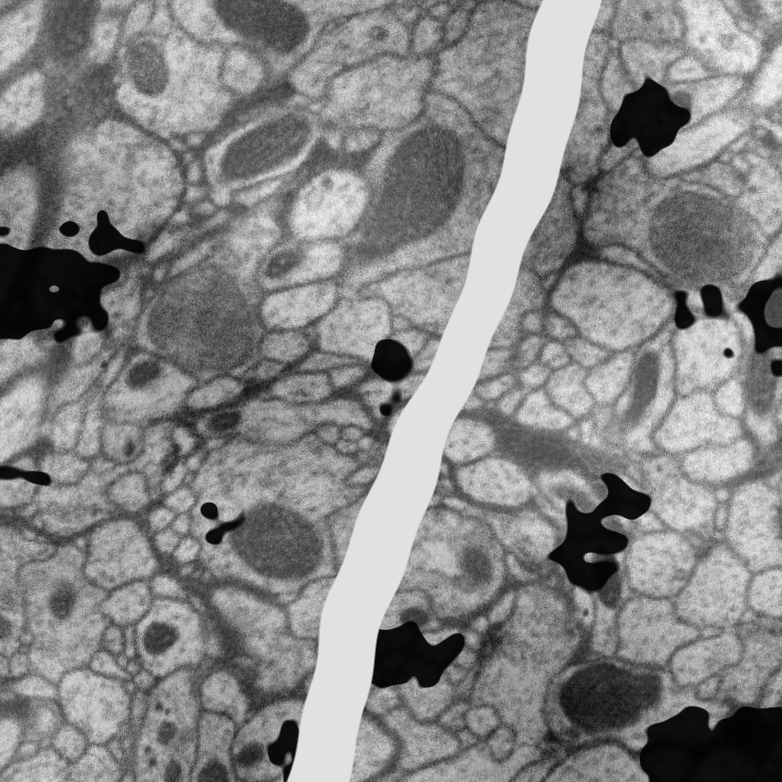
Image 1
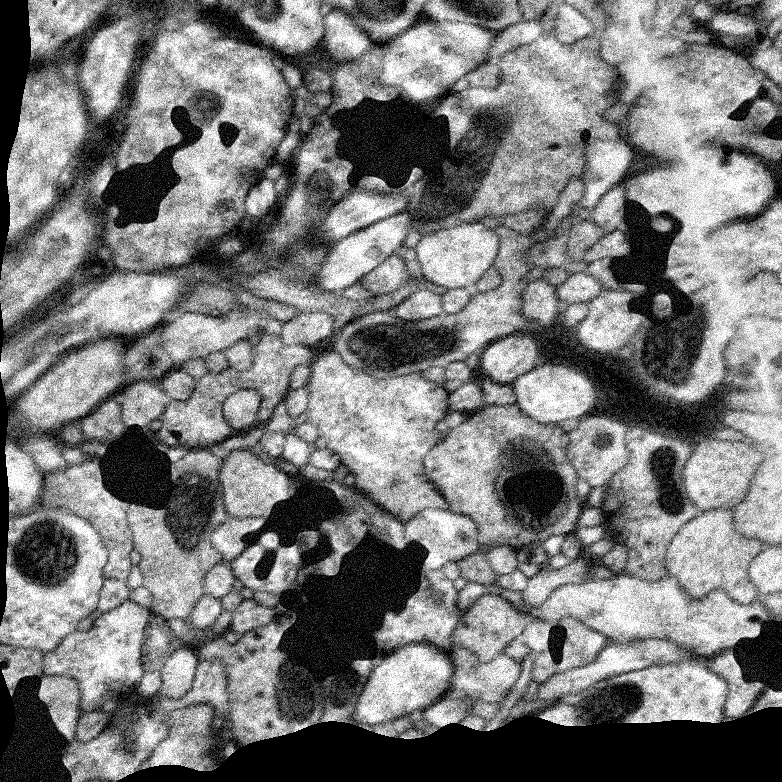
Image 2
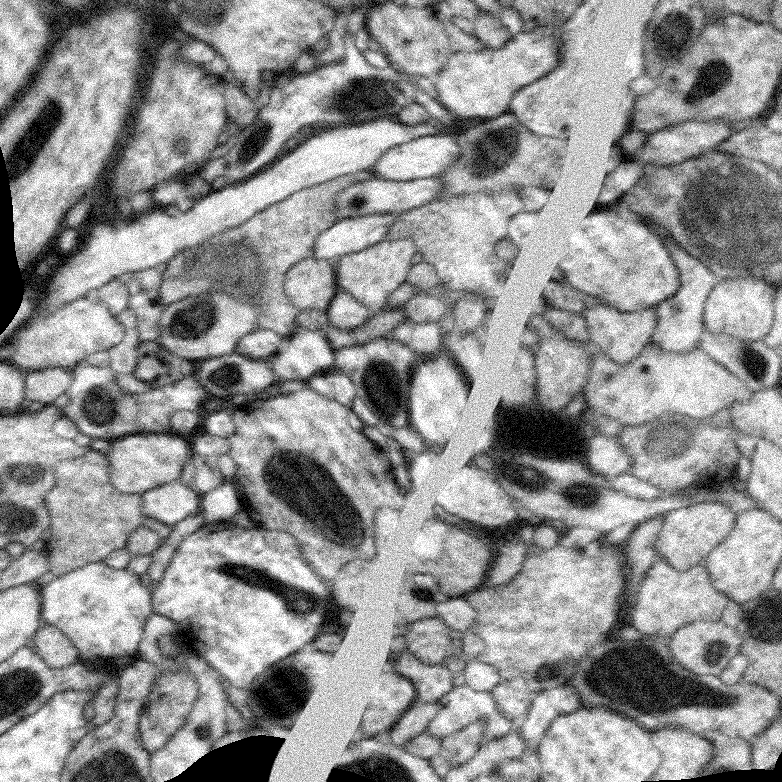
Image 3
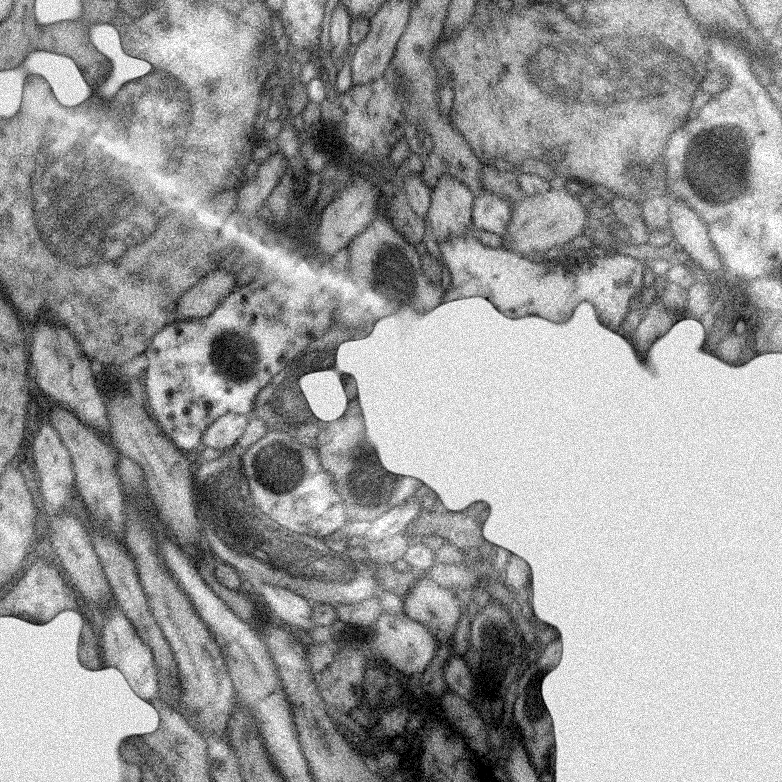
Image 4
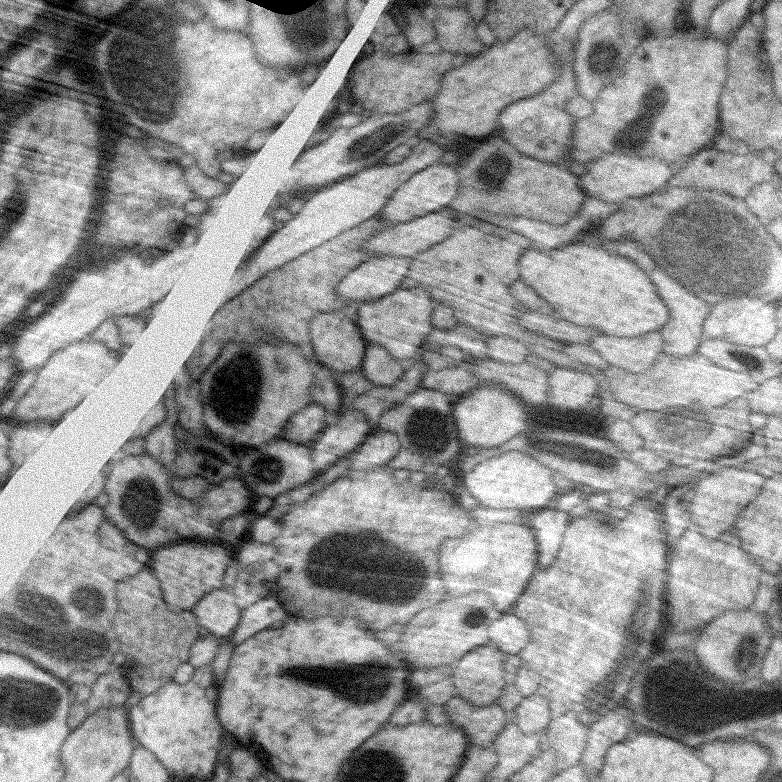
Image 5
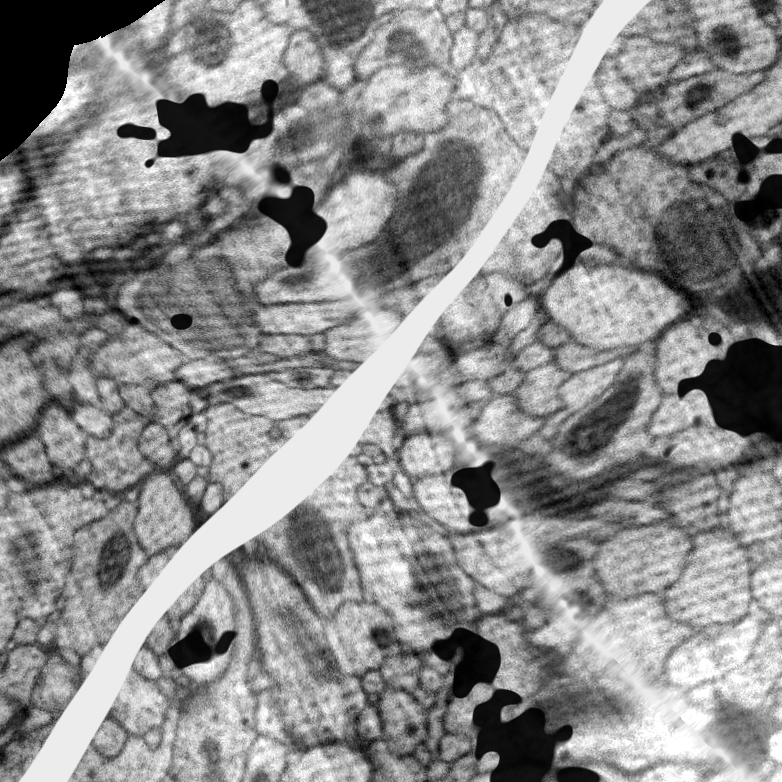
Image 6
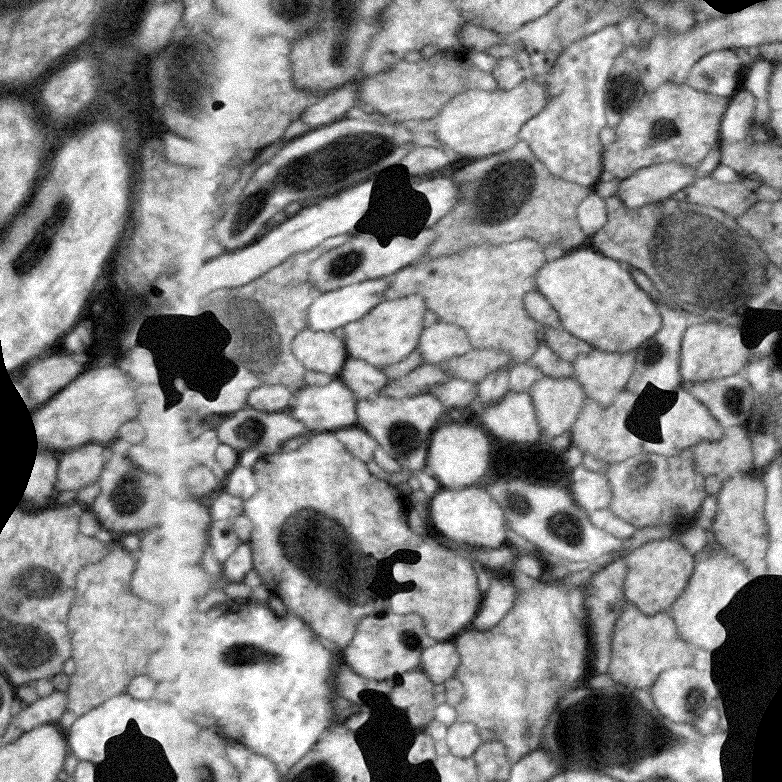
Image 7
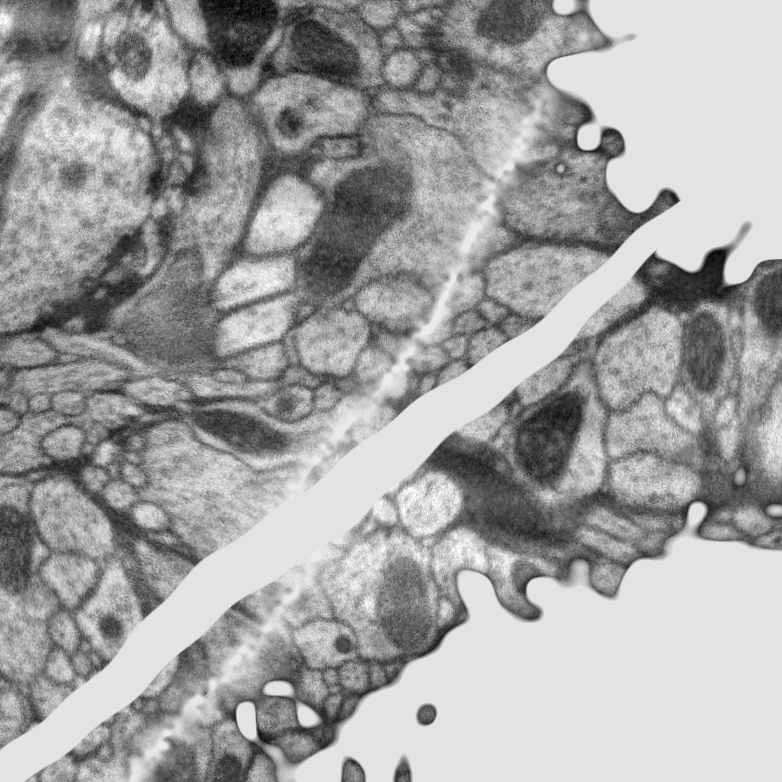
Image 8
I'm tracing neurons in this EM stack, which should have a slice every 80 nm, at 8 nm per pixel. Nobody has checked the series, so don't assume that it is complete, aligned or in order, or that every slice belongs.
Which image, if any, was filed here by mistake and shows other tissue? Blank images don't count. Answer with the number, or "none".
4

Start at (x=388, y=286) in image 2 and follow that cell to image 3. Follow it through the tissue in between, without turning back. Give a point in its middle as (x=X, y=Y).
(x=311, y=285)

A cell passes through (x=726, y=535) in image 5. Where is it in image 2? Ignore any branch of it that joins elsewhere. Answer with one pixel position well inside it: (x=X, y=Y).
(x=708, y=554)

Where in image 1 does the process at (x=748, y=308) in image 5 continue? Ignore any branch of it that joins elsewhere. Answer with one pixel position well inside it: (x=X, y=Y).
(x=706, y=348)

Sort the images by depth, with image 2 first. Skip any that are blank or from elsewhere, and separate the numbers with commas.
2, 8, 6, 1, 7, 3, 5

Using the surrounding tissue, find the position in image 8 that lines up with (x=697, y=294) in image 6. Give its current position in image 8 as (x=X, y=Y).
(x=647, y=282)

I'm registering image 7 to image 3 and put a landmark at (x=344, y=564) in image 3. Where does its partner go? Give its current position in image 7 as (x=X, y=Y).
(x=361, y=622)

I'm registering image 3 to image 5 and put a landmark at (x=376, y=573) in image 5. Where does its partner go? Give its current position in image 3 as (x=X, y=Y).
(x=327, y=506)

